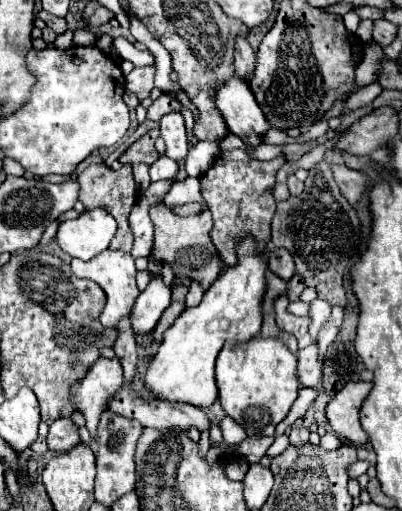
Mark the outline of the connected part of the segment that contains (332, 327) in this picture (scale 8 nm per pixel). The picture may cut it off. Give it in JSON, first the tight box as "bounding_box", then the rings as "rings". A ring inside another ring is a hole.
{"bounding_box":[317,308,343,358],"rings":[[[333,308],[329,320],[321,326],[319,330],[319,336],[317,336],[317,346],[319,346],[319,358],[323,358],[327,346],[335,340],[337,332],[339,332],[339,326],[343,322],[343,308]]]}

